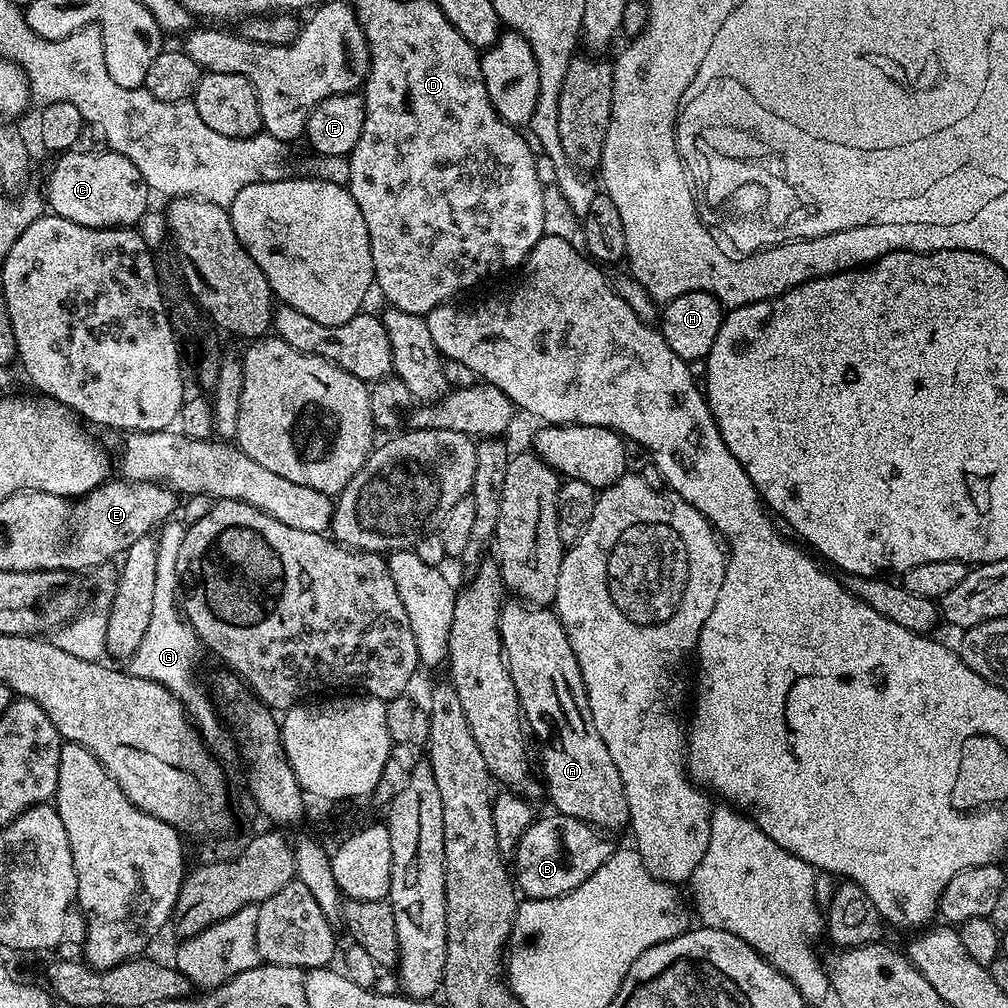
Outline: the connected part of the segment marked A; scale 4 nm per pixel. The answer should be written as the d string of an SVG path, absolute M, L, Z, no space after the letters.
M505 603L500 609L500 637L504 659L508 662L508 673L520 699L520 711L526 721L527 731L531 735L533 732L540 739L540 764L544 767L542 784L546 789L546 796L552 799L552 804L556 807L553 809L561 816L578 818L597 830L627 829L626 790L622 786L622 777L618 775L618 766L614 766L614 758L610 758L610 750L606 750L606 742L602 742L598 730L594 730L594 722L588 709L588 695L584 692L578 662L574 658L574 650L570 650L566 630L551 607L515 603Z

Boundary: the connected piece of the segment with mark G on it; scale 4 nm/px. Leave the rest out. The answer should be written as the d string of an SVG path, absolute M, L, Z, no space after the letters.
M158 582L154 586L154 614L150 614L150 627L142 637L142 646L138 653L138 661L140 660L138 675L150 682L158 682L166 686L166 690L174 693L191 716L197 732L209 745L216 746L224 736L224 728L220 725L220 716L215 708L217 705L209 689L207 692L196 681L198 641L195 630L182 611L181 592L181 585L176 582Z

